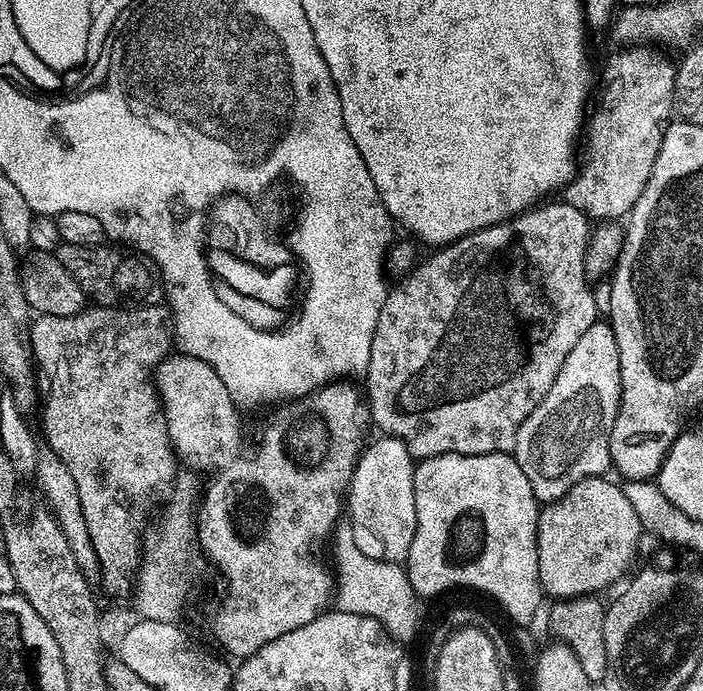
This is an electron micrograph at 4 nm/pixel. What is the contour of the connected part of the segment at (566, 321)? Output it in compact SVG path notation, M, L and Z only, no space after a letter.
M552 202L533 206L527 212L513 216L510 220L471 232L469 236L463 236L453 244L443 245L439 250L433 251L436 253L429 260L421 259L412 271L401 279L404 281L397 288L393 287L385 298L370 346L370 362L366 373L366 381L368 380L366 403L369 407L371 423L375 427L377 424L383 435L401 440L408 447L413 458L441 456L451 452L463 456L481 456L487 452L511 453L515 449L522 422L526 422L526 418L534 414L538 402L542 402L550 386L554 386L554 378L558 378L558 370L562 370L562 362L566 362L566 354L574 350L578 338L582 338L582 334L586 334L590 326L598 323L596 296L588 285L590 277L584 268L584 259L588 253L590 221L574 206L563 202L548 203Z

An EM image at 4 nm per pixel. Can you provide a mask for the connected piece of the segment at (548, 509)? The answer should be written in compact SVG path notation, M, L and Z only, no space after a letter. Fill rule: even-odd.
M586 478L562 498L541 507L536 531L538 578L541 589L557 601L600 594L611 584L619 585L636 560L636 547L642 537L638 515L623 487L608 479Z

